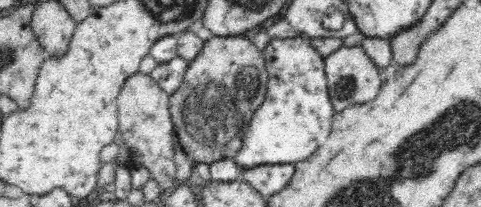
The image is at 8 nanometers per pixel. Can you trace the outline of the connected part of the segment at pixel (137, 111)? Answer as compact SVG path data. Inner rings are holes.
M142 72L128 77L117 99L118 124L123 143L130 152L131 164L146 167L150 179L159 184L159 189L171 189L175 183L174 162L176 133L171 120L169 97L166 91L151 77Z

